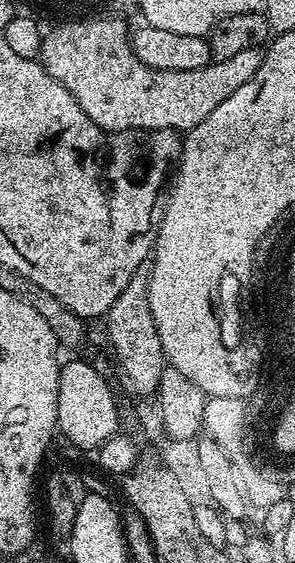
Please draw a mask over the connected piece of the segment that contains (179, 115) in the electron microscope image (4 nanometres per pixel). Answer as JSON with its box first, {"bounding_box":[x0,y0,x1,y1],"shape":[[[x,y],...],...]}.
{"bounding_box":[41,17,263,133],"shape":[[[104,17],[105,19],[75,19],[72,23],[63,23],[60,27],[48,30],[43,37],[43,54],[41,62],[45,70],[85,109],[85,113],[105,131],[174,131],[186,133],[193,130],[205,117],[229,97],[229,93],[237,93],[257,69],[261,69],[263,51],[258,47],[241,49],[241,53],[222,61],[212,61],[201,69],[188,71],[162,71],[145,65],[131,48],[131,31],[122,18]]]}

